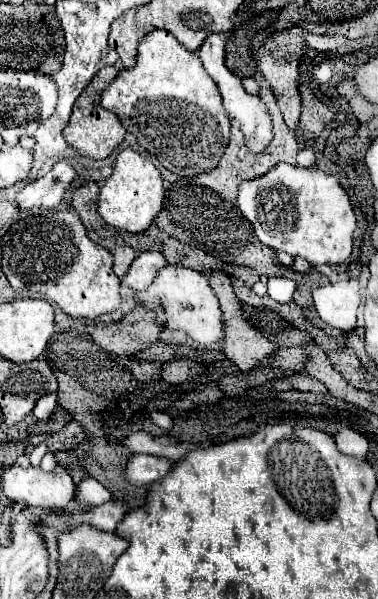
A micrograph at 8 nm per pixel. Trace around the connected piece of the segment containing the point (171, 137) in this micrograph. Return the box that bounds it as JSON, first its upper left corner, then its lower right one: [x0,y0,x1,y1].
[100,29,230,177]

